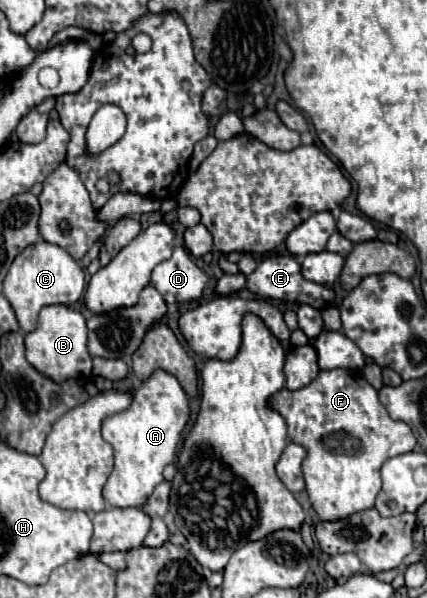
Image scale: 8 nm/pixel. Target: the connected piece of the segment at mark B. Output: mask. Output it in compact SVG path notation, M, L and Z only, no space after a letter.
M49 305L39 313L37 329L25 333L25 357L45 377L55 383L67 379L89 377L92 372L92 357L87 349L87 325L85 317L71 307Z

